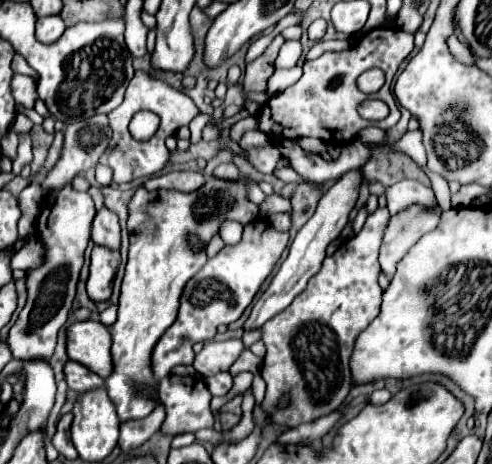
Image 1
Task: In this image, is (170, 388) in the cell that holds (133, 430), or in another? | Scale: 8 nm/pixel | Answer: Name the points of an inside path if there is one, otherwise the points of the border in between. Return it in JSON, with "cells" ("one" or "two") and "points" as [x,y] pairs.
{"cells":"two","points":[[159,401],[162,402],[162,404],[165,406],[166,411],[165,421],[163,421],[163,424],[161,425],[160,429]]}

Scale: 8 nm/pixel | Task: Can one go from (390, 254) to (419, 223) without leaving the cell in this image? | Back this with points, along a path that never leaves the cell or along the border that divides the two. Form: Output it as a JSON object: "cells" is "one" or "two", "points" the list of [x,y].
{"cells":"one","points":[[403,238]]}

